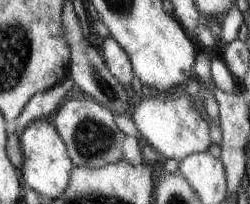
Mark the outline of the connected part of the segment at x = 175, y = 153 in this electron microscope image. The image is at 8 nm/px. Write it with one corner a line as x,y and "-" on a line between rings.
175,89
164,93
153,94
153,98
147,99
141,96
139,104
132,112
134,124
138,128
141,136
151,144
155,150
165,156
166,160
183,160
189,155
195,153
206,153
211,146
212,138
210,137
209,122
201,118
195,110
194,102
186,93
185,89

